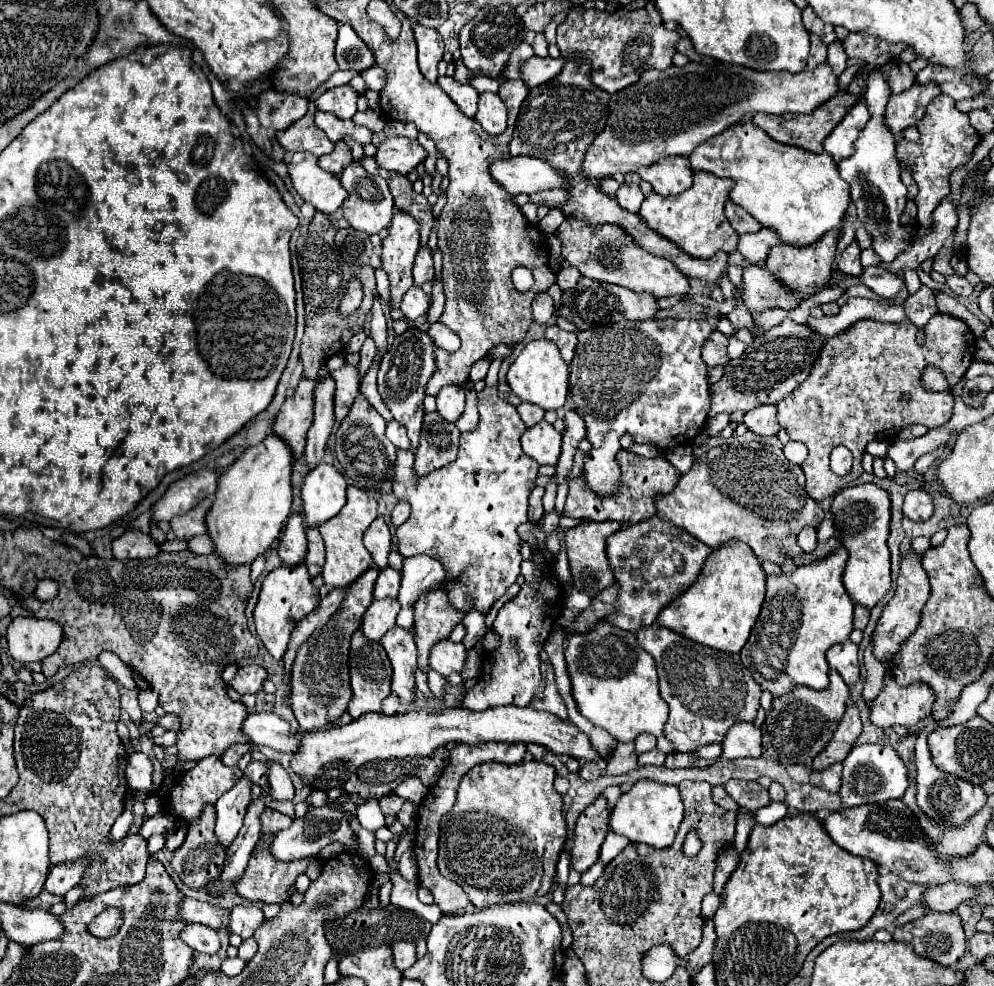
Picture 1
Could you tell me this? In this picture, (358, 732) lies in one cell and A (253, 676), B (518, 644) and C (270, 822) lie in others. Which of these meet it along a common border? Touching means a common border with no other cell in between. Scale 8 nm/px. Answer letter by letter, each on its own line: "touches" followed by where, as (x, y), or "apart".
A: apart
B: touches (495, 706)
C: apart

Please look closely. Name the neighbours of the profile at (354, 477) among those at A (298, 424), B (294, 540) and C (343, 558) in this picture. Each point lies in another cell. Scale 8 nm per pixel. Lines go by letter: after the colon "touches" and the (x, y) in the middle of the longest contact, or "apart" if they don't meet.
A: apart
B: apart
C: touches (361, 488)

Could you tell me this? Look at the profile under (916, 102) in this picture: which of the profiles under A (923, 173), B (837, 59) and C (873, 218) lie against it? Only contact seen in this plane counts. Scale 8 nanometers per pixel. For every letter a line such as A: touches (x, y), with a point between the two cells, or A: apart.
A: touches (925, 109)
B: apart
C: touches (885, 121)

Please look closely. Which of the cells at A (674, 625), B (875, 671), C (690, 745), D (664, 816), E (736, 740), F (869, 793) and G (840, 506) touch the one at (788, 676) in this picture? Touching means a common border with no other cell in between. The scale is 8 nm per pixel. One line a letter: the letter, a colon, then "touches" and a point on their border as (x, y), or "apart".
A: touches (758, 614)
B: apart
C: touches (749, 671)
D: apart
E: apart
F: apart
G: touches (843, 575)

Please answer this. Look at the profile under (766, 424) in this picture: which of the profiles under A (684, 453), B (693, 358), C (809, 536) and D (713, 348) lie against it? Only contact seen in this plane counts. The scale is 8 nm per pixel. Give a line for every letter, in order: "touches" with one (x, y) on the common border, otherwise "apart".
A: apart
B: apart
C: apart
D: apart

